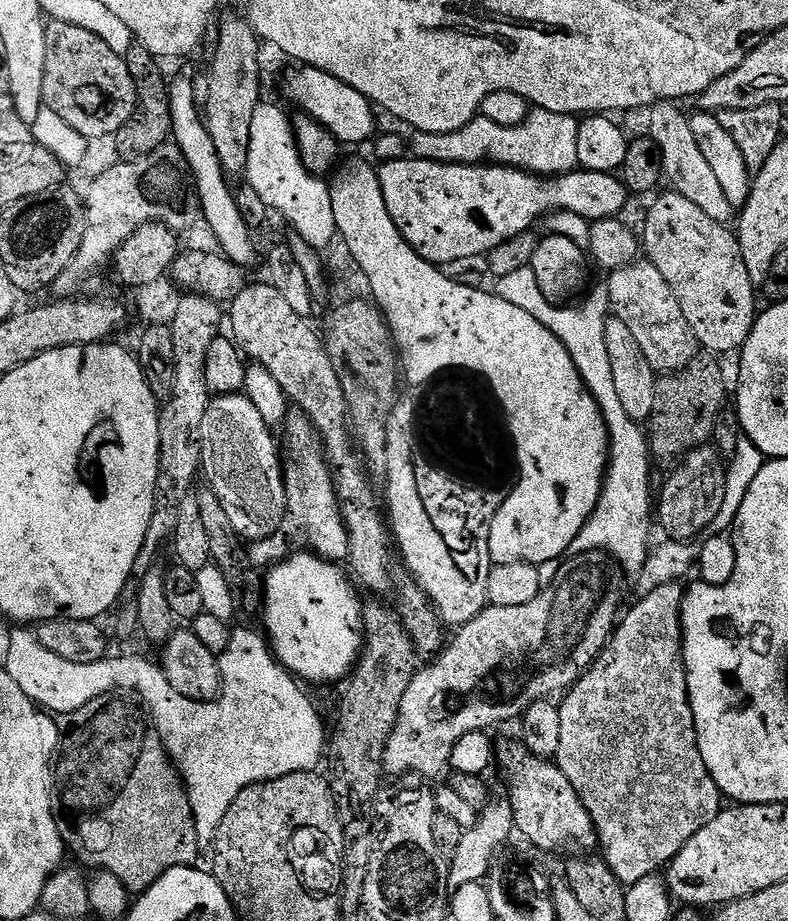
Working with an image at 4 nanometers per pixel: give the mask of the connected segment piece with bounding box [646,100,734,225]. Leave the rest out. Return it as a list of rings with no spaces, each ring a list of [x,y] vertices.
[[[662,100],[652,105],[648,116],[647,135],[651,137],[657,149],[661,152],[661,166],[666,180],[672,184],[671,191],[682,194],[682,198],[687,198],[689,202],[694,202],[702,214],[706,214],[714,222],[722,225],[729,223],[728,219],[733,219],[734,209],[726,199],[726,194],[718,183],[718,177],[714,175],[714,170],[702,155],[702,149],[698,146],[698,141],[694,138],[692,121],[689,113],[684,113],[679,103],[671,100]]]

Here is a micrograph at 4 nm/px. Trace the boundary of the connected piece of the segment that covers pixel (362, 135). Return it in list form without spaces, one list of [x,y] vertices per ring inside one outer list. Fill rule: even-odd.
[[[296,66],[293,69],[284,80],[284,96],[294,107],[300,108],[296,110],[316,120],[344,146],[364,143],[367,145],[377,135],[376,116],[372,113],[374,105],[371,100],[358,94],[354,86],[346,86],[342,78],[334,78],[334,74],[326,74],[326,70],[307,66]]]

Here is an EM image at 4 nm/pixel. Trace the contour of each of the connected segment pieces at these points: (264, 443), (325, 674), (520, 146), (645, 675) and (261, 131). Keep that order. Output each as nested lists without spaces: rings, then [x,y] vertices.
[[[240,392],[213,397],[198,433],[205,483],[225,509],[235,532],[248,542],[275,537],[288,516],[288,484],[273,436],[262,414]]]
[[[311,550],[303,551],[297,556],[289,555],[281,559],[267,573],[268,580],[266,576],[263,581],[262,613],[264,612],[264,624],[268,627],[266,639],[280,665],[301,681],[309,680],[312,684],[326,684],[330,680],[340,679],[343,681],[355,669],[364,646],[362,599],[360,600],[359,594],[356,593],[357,585],[345,569],[345,573],[340,569],[343,567],[339,563],[322,560]]]
[[[533,107],[518,126],[498,126],[485,116],[477,116],[462,130],[454,130],[450,134],[430,134],[413,131],[410,136],[410,152],[417,160],[433,160],[439,164],[500,164],[503,168],[520,168],[534,176],[555,178],[568,172],[577,171],[577,141],[580,120],[575,115],[567,116],[550,110]]]
[[[679,582],[658,586],[654,594],[639,597],[637,604],[623,613],[595,664],[567,689],[565,700],[558,704],[562,735],[554,763],[578,790],[578,798],[596,827],[598,848],[604,851],[602,859],[625,886],[667,869],[682,846],[702,826],[714,822],[722,810],[720,791],[698,750],[694,710],[690,710],[680,621],[685,591]]]
[[[261,102],[258,110],[254,110],[254,122],[250,122],[246,184],[258,192],[273,213],[281,212],[285,222],[292,227],[291,231],[311,248],[324,250],[332,239],[337,239],[330,187],[323,179],[308,172],[296,148],[293,121],[276,104]]]

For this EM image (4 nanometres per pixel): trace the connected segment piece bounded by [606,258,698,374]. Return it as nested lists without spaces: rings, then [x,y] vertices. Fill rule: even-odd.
[[[640,258],[635,264],[614,270],[607,279],[615,319],[626,322],[638,346],[642,346],[646,362],[658,374],[681,372],[698,354],[698,345],[694,330],[690,330],[690,322],[686,322],[686,314],[682,314],[682,306],[678,306],[678,298],[674,298],[674,290],[670,290],[666,278],[647,259]]]

